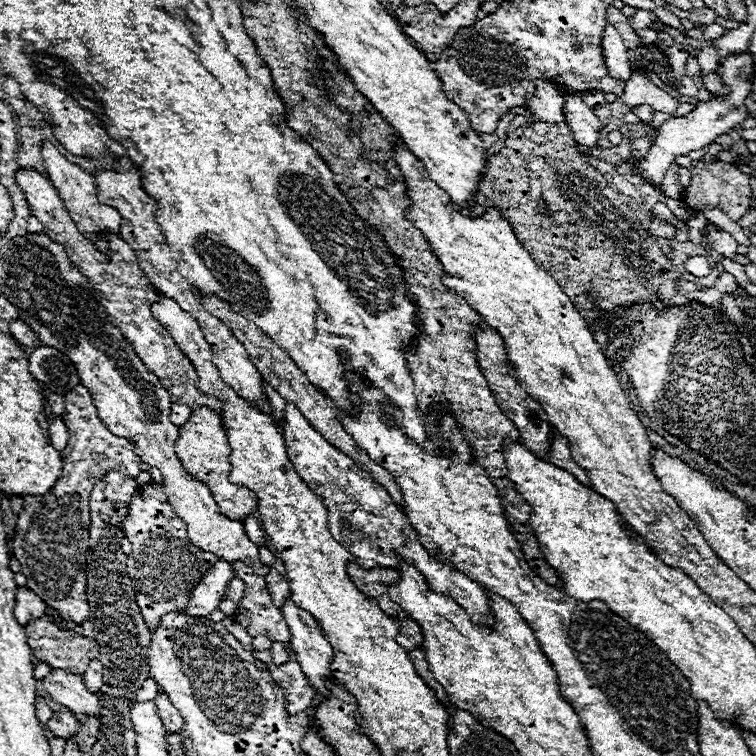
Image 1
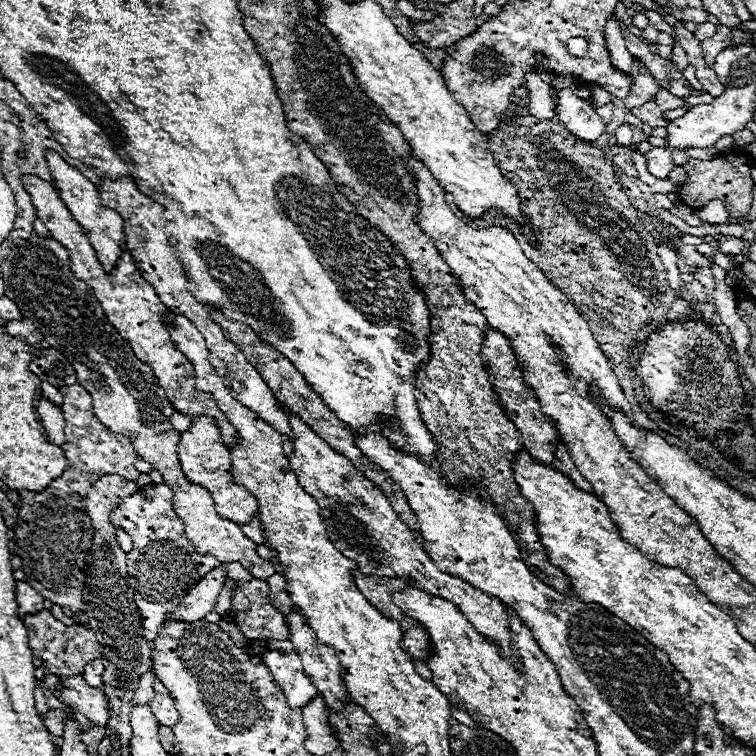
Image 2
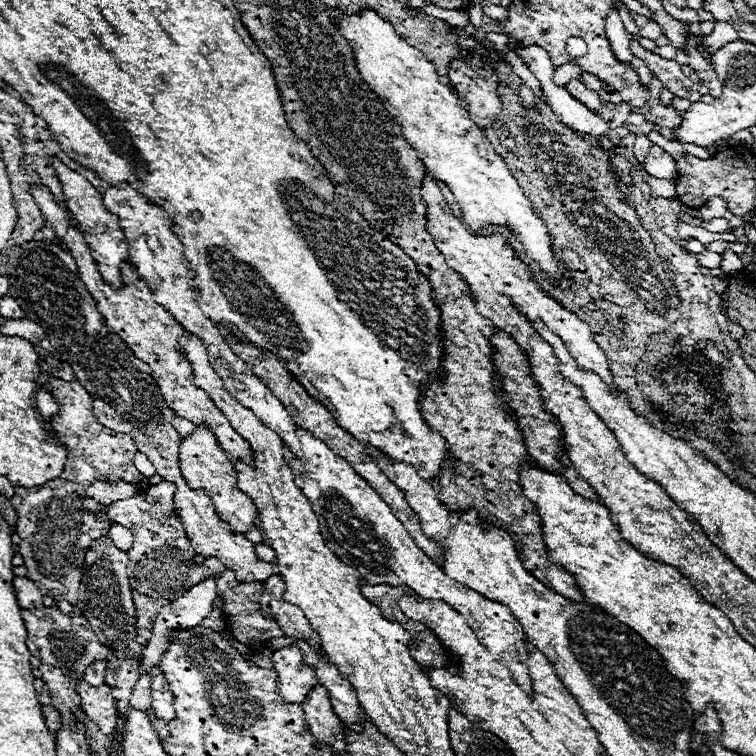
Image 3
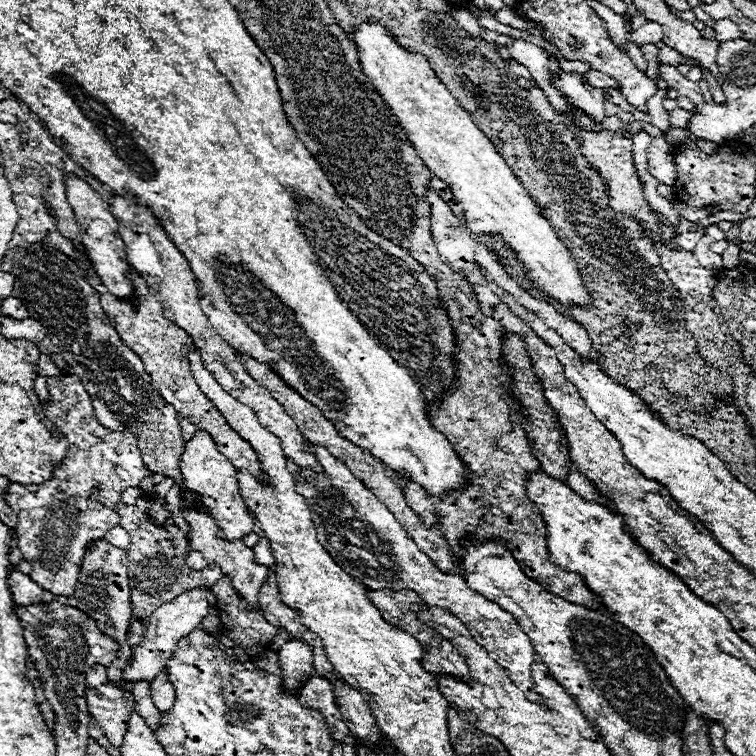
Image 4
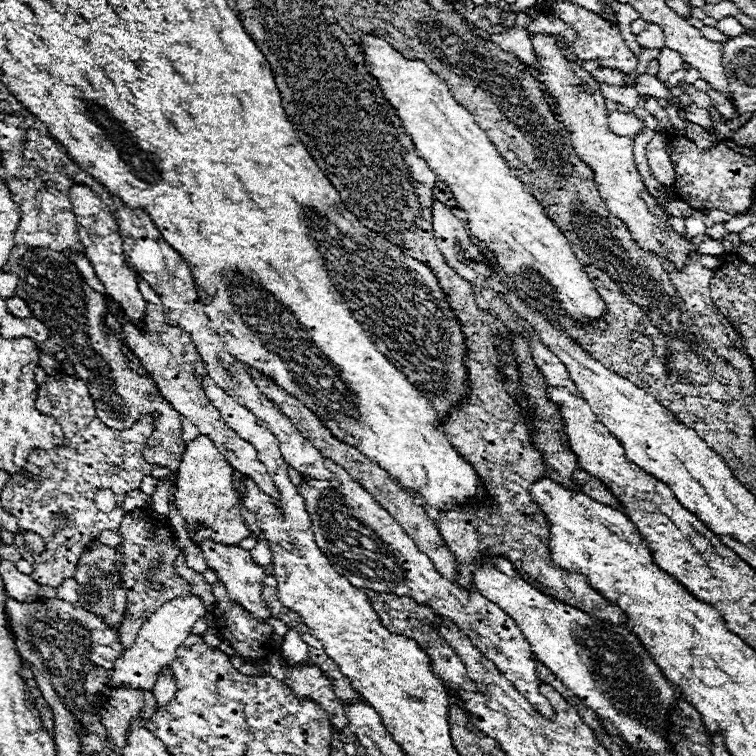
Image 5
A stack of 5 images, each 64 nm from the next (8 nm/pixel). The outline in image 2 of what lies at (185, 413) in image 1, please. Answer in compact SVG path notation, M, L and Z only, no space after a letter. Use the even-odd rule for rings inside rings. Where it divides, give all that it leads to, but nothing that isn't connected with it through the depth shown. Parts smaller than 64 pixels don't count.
M176 410L176 412L170 416L170 424L174 424L174 428L176 428L178 432L186 432L186 430L190 428L190 424L192 424L192 418L186 416L186 414L182 414L180 410Z

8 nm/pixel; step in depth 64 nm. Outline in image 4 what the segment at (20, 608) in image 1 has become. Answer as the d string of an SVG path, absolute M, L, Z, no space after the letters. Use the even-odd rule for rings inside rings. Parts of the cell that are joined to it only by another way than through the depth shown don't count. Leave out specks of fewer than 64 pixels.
M10 566L8 582L10 582L10 588L14 592L12 598L14 598L16 604L26 606L26 604L40 604L42 602L42 598L40 598L42 588L36 582L32 582L26 574L22 574L18 570L12 570L12 566Z

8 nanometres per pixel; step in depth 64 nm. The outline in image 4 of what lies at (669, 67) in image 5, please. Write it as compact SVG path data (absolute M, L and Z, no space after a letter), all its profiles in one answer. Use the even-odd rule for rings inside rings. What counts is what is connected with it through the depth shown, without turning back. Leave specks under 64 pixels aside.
M665 46L663 49L660 49L658 54L660 62L664 62L664 64L674 64L674 66L678 66L678 64L680 64L680 57L681 55L669 46Z

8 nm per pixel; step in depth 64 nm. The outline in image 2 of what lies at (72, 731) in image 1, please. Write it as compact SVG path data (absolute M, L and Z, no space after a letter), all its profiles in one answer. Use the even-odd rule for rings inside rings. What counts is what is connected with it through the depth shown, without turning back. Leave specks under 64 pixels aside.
M50 710L50 712L46 714L46 718L44 718L44 724L46 724L46 728L48 728L48 732L50 732L52 736L60 738L62 732L64 732L66 716L64 716L62 710Z

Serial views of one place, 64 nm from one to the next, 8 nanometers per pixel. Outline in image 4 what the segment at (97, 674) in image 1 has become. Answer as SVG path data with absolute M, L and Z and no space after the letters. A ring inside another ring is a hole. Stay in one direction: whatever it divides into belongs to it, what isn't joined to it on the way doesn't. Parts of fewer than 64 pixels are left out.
M94 664L90 668L90 672L86 672L86 674L88 674L88 686L90 688L98 688L100 684L108 682L108 678L106 678L106 666L102 666L102 664Z

